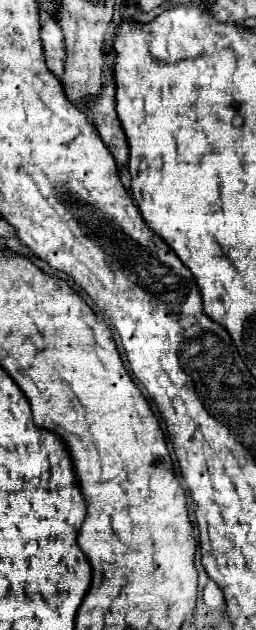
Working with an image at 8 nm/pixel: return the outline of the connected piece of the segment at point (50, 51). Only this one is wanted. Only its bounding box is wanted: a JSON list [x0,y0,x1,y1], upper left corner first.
[40,20,66,76]

